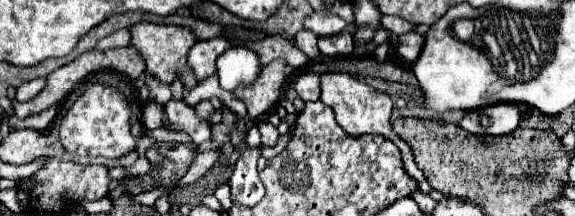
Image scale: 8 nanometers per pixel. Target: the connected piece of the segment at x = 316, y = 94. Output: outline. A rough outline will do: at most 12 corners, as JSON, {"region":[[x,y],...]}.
{"region":[[300,75],[294,81],[304,103],[320,99],[320,77]]}

